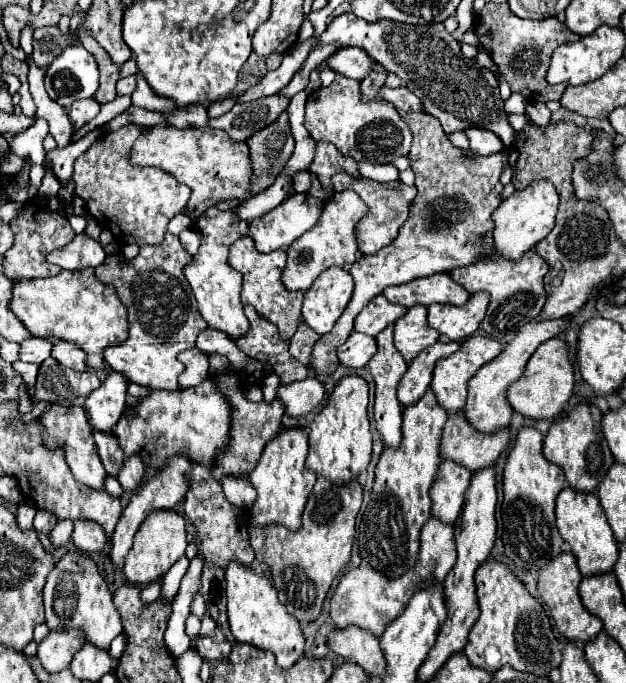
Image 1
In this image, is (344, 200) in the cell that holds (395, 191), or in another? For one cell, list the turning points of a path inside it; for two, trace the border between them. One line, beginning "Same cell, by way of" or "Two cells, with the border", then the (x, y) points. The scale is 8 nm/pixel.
Two cells, with the border (335, 193), (344, 190), (355, 191), (368, 207), (367, 214), (360, 220), (355, 231), (361, 255)

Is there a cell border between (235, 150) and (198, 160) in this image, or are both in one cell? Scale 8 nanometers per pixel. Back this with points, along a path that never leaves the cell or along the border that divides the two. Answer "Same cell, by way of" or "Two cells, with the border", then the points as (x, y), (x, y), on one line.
Same cell, by way of (197, 162)

